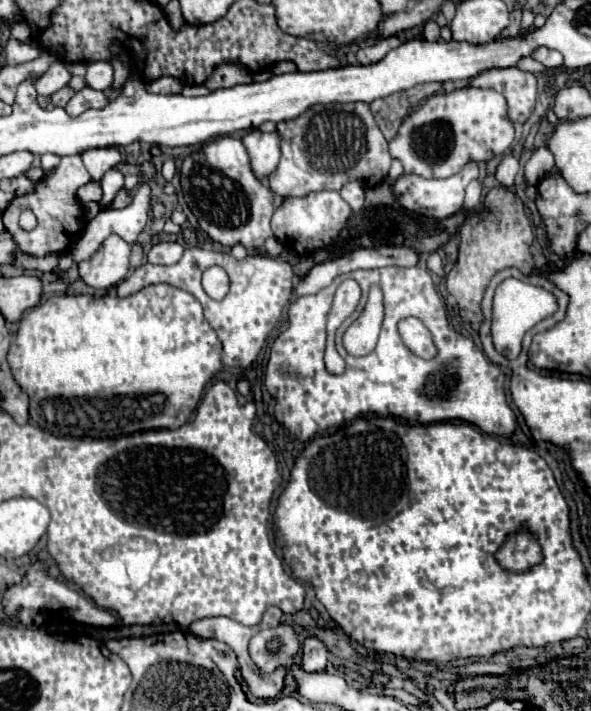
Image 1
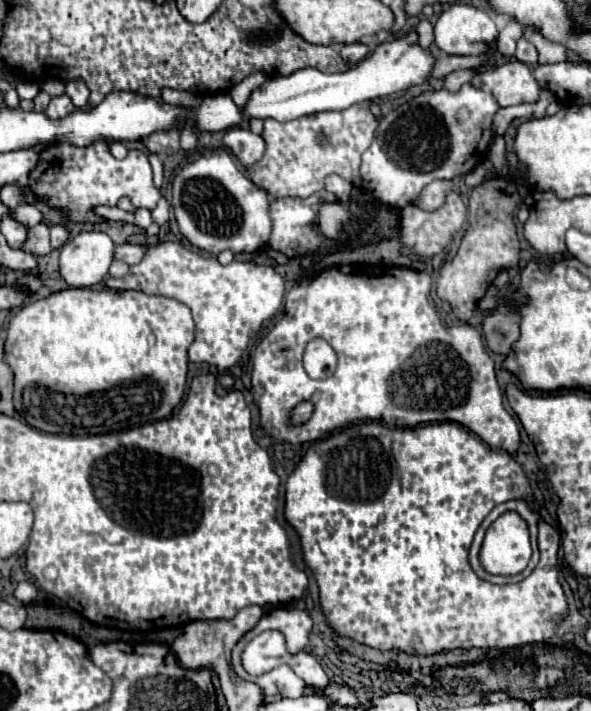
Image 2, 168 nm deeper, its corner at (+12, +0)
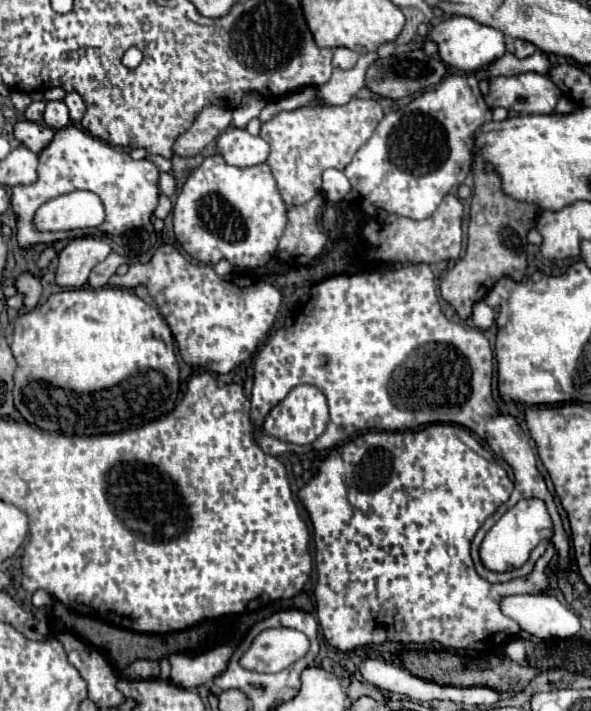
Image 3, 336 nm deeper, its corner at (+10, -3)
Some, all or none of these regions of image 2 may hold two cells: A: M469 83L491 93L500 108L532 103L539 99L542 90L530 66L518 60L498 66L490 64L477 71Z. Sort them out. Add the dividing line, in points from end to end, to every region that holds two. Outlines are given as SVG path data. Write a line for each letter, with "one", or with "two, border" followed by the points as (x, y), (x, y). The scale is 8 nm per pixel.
A: one

